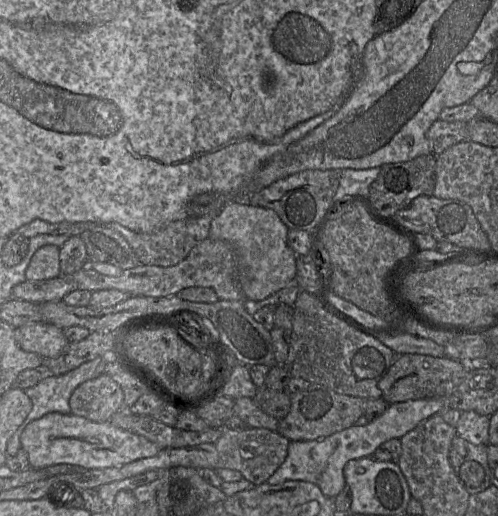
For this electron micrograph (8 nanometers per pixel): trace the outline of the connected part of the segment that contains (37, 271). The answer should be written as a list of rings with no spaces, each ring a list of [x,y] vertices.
[[[56,245],[40,247],[32,256],[26,269],[26,279],[47,280],[61,275],[60,248]]]

